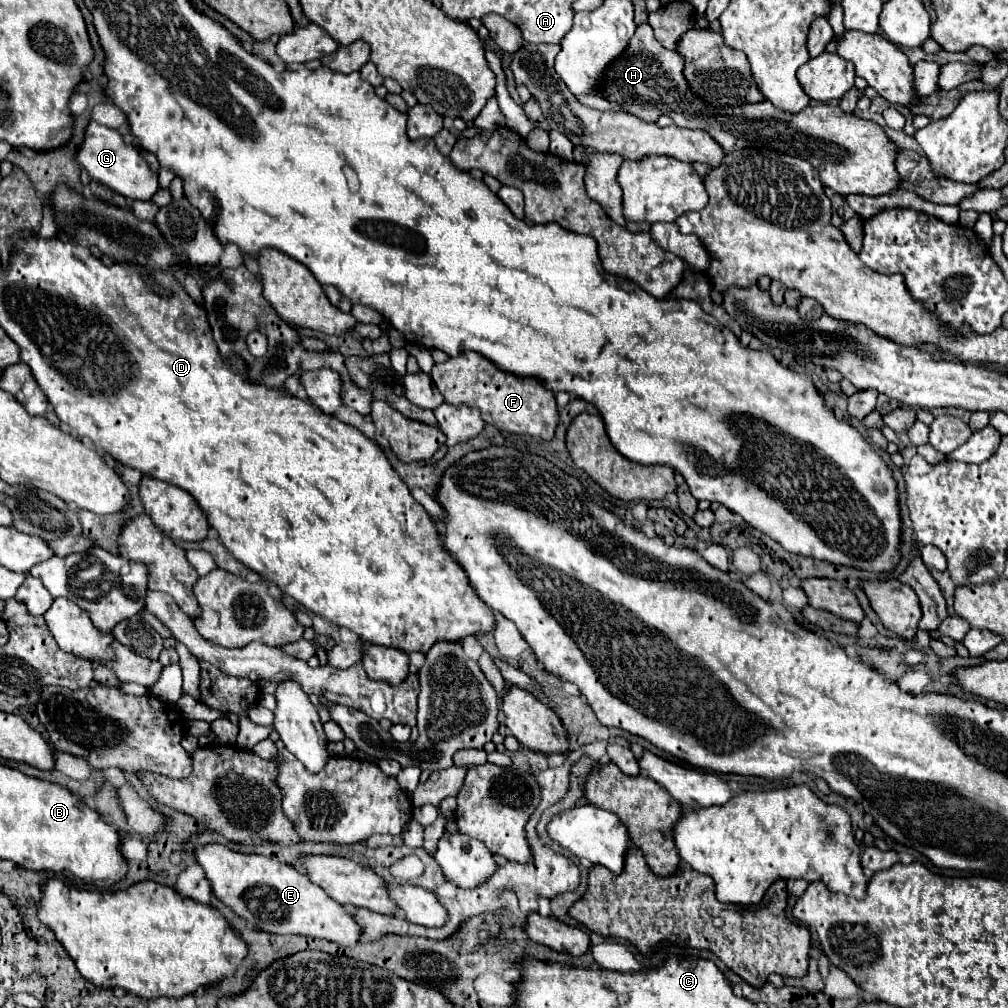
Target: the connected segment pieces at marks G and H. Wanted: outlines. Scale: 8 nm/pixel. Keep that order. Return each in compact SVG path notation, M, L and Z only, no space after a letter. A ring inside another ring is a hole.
M90 122L86 128L86 136L84 136L84 144L76 154L78 164L88 170L92 180L102 182L104 186L116 190L118 194L132 198L132 200L152 200L152 196L158 192L160 184L158 184L158 174L150 170L148 162L142 158L140 150L134 144L124 142L122 134L118 130L112 130L108 126Z
M642 24L636 28L636 32L628 44L628 50L624 50L624 54L620 54L620 58L616 58L616 62L612 62L612 66L608 66L608 70L604 74L604 82L600 82L598 96L612 104L618 104L622 108L622 112L632 114L632 116L640 118L642 122L656 122L660 116L666 114L674 120L676 126L706 130L726 152L732 152L738 148L762 148L762 150L776 150L776 152L782 152L788 156L804 158L818 170L822 184L836 190L842 196L846 196L846 194L880 196L880 194L886 194L886 192L898 188L898 182L900 182L896 166L894 166L898 148L894 146L894 142L884 134L884 130L876 122L862 120L862 118L854 116L852 112L844 112L844 110L840 110L840 106L832 106L832 104L806 106L804 110L800 110L796 114L776 110L776 106L772 106L772 102L768 102L768 100L756 102L756 104L744 104L738 108L736 106L726 106L726 108L710 106L708 102L704 102L690 90L690 86L684 78L684 58L678 52L666 50L654 38L654 32L648 24Z

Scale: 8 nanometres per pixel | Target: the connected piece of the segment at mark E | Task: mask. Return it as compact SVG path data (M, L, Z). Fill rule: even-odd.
M208 844L196 848L198 864L206 870L206 878L214 888L214 896L232 908L240 918L252 922L270 934L298 934L322 938L340 946L356 946L360 940L360 924L332 900L304 872L278 860L234 852L224 844Z

